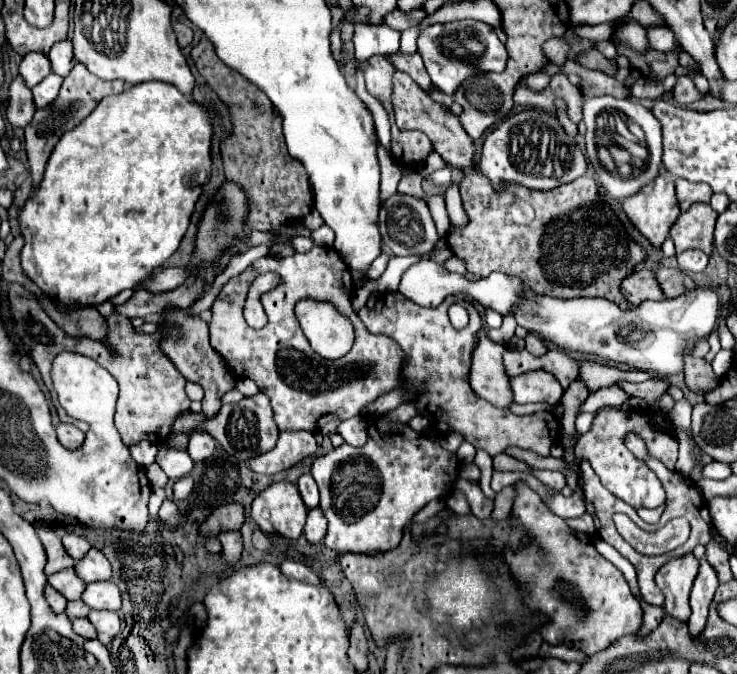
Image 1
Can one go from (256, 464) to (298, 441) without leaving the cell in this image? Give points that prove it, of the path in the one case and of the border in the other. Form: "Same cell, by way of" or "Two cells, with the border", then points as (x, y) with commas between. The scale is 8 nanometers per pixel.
Same cell, by way of (272, 457), (284, 441)

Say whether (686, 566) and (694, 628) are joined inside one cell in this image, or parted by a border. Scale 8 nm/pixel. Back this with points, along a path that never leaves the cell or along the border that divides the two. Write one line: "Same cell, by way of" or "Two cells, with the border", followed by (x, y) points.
Two cells, with the border (688, 623), (691, 613), (690, 593), (695, 578), (698, 574), (698, 565), (700, 565), (700, 560)

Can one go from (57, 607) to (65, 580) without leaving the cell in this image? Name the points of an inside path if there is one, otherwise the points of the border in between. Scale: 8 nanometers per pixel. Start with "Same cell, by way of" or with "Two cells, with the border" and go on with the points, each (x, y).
Two cells, with the border (48, 585), (51, 585), (57, 592), (60, 592), (68, 601)

